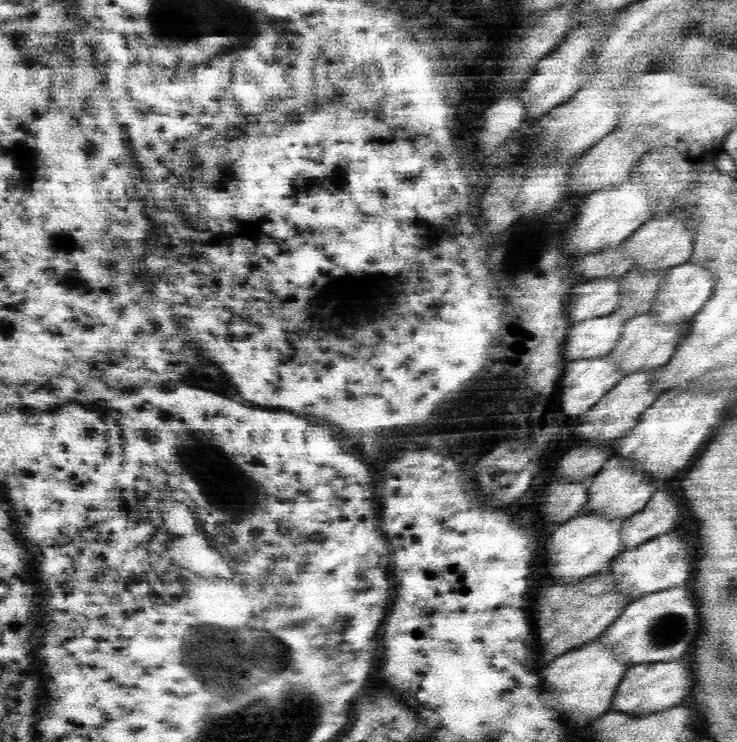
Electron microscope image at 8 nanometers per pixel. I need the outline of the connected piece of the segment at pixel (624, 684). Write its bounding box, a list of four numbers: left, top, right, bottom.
[610,658,692,718]

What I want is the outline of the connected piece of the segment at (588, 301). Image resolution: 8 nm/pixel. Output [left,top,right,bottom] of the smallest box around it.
[569,278,620,323]

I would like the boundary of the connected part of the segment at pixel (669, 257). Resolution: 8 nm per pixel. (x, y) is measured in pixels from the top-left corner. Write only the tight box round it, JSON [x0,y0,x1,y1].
[622,214,692,270]

